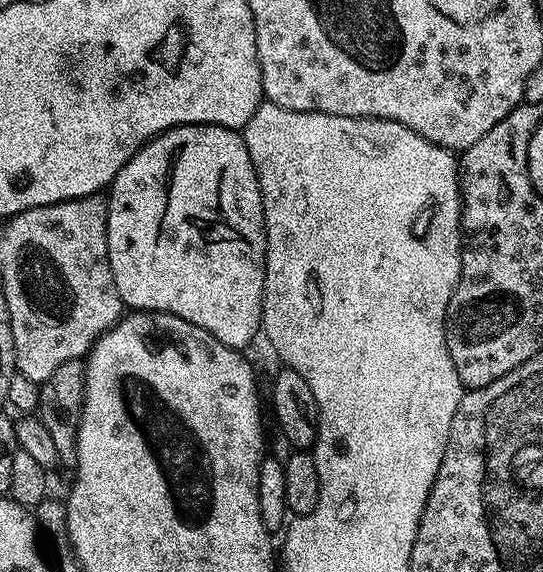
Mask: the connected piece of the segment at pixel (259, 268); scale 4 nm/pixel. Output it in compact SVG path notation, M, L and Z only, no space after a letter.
M176 126L172 130L165 130L163 134L157 134L150 142L145 142L138 153L129 160L118 172L118 176L113 180L110 187L112 195L106 198L108 207L108 263L114 276L114 284L118 288L118 296L122 299L125 307L136 312L157 312L161 310L164 314L173 314L176 318L181 318L184 322L189 322L192 328L204 330L211 338L218 339L222 344L233 348L244 348L244 345L251 340L255 334L259 335L262 330L262 319L264 316L264 265L266 264L266 244L268 243L268 232L264 229L264 205L262 204L262 192L258 184L258 176L254 164L250 160L250 152L244 143L243 133L228 130L224 126Z

